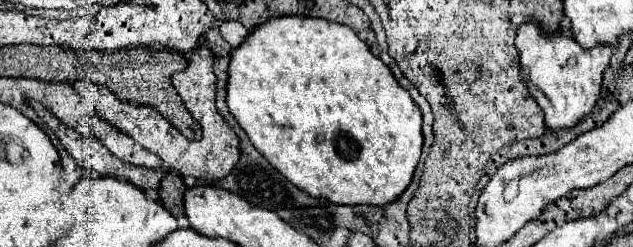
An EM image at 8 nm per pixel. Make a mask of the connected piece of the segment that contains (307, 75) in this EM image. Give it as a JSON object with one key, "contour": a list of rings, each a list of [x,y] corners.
{"contour":[[[282,16],[282,18],[272,18],[258,26],[254,32],[248,34],[248,38],[232,50],[230,56],[230,66],[228,66],[228,96],[226,96],[230,112],[236,116],[240,128],[248,134],[252,144],[266,156],[266,160],[278,168],[296,188],[302,192],[314,196],[314,198],[324,198],[334,204],[342,206],[356,206],[356,204],[374,204],[374,206],[386,206],[390,200],[396,200],[412,180],[412,174],[418,166],[420,154],[422,154],[422,116],[420,110],[414,106],[414,100],[410,94],[396,82],[388,66],[376,58],[370,48],[358,38],[358,34],[344,24],[328,22],[322,18],[298,18],[298,16]]]}

